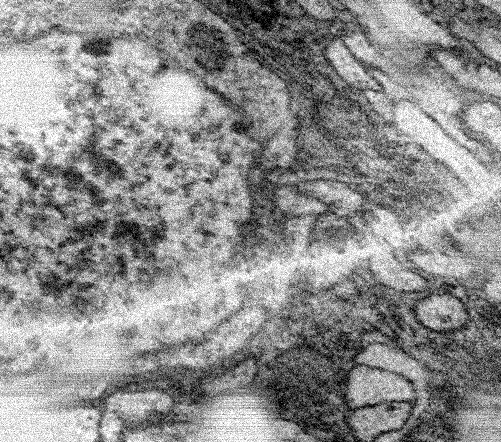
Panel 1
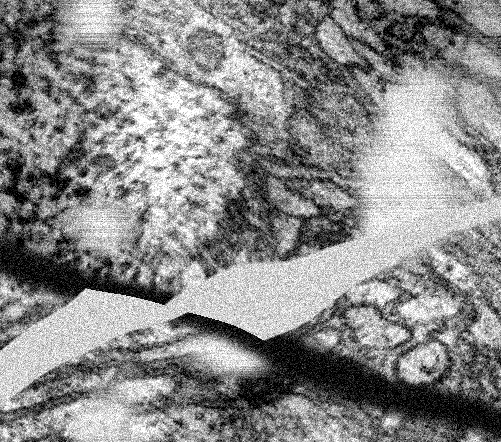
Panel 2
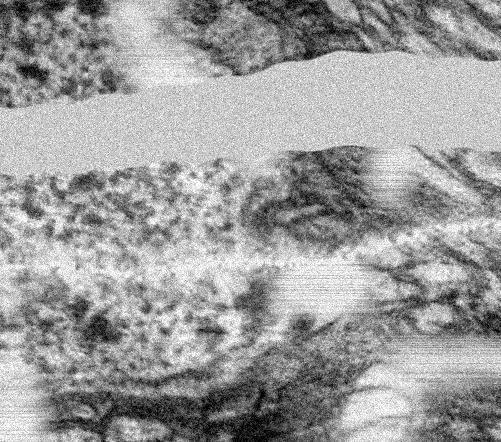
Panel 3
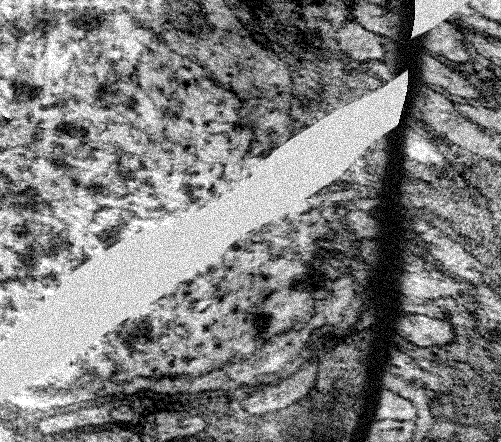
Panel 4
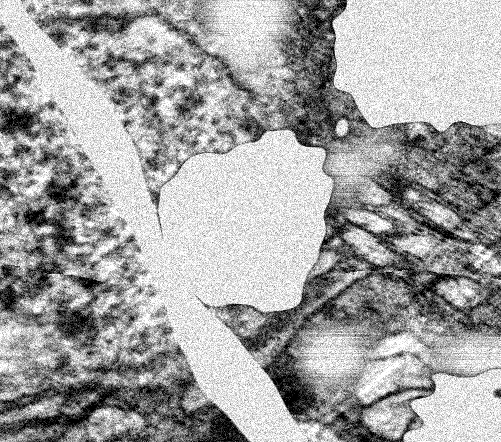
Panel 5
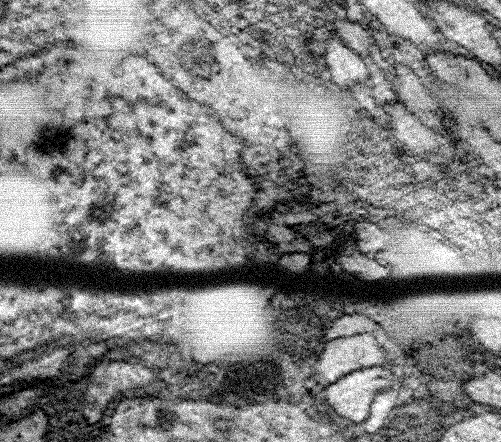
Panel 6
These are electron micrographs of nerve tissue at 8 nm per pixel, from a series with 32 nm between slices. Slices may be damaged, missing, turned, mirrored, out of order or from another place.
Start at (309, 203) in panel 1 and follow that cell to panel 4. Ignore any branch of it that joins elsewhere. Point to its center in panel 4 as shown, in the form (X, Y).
(366, 228)

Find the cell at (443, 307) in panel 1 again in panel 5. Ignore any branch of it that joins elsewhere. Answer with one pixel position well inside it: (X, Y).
(462, 293)

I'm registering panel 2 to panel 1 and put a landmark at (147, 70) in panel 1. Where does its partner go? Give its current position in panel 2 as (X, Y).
(146, 70)

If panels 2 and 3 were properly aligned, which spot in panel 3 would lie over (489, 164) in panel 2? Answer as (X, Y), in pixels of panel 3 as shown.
(490, 198)

